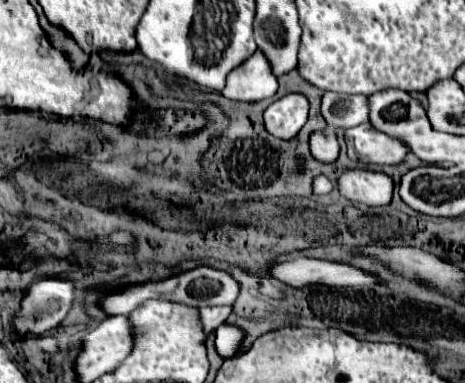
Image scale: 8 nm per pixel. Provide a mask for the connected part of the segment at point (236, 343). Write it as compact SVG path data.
M220 324L216 330L216 350L224 360L236 358L242 354L242 344L246 340L246 332L234 324Z

